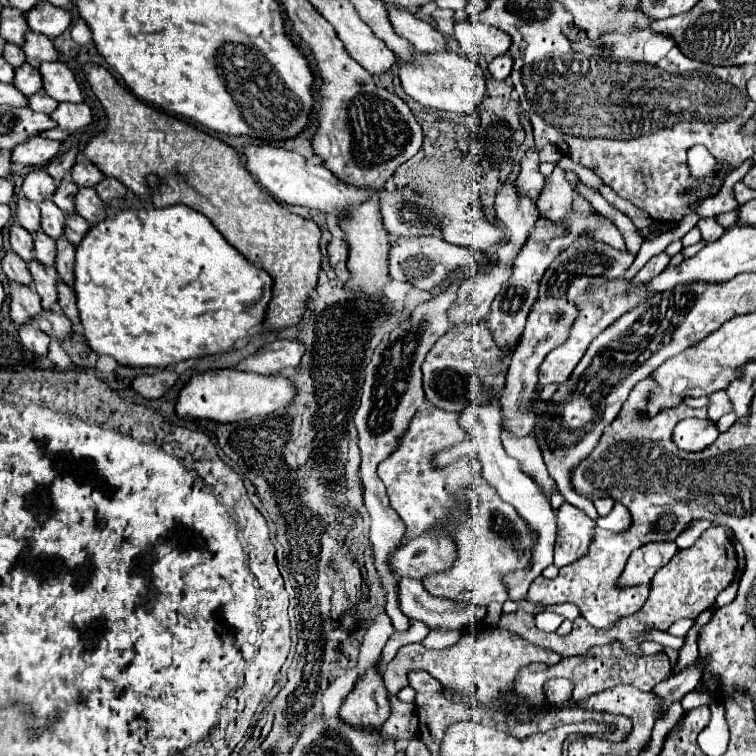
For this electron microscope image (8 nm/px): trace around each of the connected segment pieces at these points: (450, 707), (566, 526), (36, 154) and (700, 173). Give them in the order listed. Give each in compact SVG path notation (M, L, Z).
M411 671L411 673L409 673L409 685L417 691L419 739L421 739L423 743L427 743L427 747L431 749L433 755L439 755L439 743L441 743L441 739L443 739L443 731L445 731L451 723L457 723L457 721L461 721L461 719L475 719L475 721L479 721L479 719L485 719L485 717L487 717L487 713L485 713L481 707L477 707L475 703L473 703L473 705L471 705L471 703L453 703L453 701L445 699L445 697L441 695L441 685L435 683L435 679L433 679L429 673L425 673L425 671Z
M563 503L557 509L557 543L555 543L555 565L569 565L587 553L593 537L595 521L591 521L577 507Z
M39 135L19 143L19 147L15 147L15 151L11 151L13 171L17 171L21 167L43 167L59 153L59 145L61 145L61 141L51 141L51 139L45 139Z
M695 145L689 149L687 165L693 177L707 177L707 175L713 175L713 171L721 169L719 161L703 145Z

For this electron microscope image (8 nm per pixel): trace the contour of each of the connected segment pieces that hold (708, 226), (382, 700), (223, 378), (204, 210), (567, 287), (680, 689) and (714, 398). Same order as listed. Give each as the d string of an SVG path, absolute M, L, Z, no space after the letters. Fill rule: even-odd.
M711 217L711 219L701 219L699 223L697 223L697 227L699 227L699 231L701 231L701 235L703 235L703 239L707 241L707 243L711 243L711 241L717 241L723 233L725 233L725 229Z
M377 663L367 669L353 691L345 697L339 715L347 723L363 727L381 727L389 719L391 705L383 683L383 673Z
M209 369L203 373L195 373L179 391L175 401L175 415L181 419L209 419L217 423L235 423L239 419L253 419L253 417L267 417L279 409L287 409L295 399L293 383L279 375L255 375L247 371L235 369Z
M87 63L83 73L107 115L105 131L89 139L85 157L95 163L103 175L119 179L139 199L155 207L183 203L205 215L247 261L267 271L273 279L273 297L265 311L263 331L299 325L307 309L309 293L317 285L321 271L319 227L311 219L289 213L271 199L243 167L241 155L227 143L175 115L143 103L121 87L101 65ZM149 173L163 179L161 189L155 193L147 191L145 185Z
M579 239L551 263L547 273L541 279L539 285L539 299L533 305L527 327L521 335L521 341L511 357L509 373L507 373L507 387L501 397L505 417L503 427L513 431L515 435L527 435L533 427L533 409L527 407L527 401L531 401L533 391L537 387L539 377L539 365L545 359L549 351L559 347L567 341L567 335L571 333L571 323L575 323L575 315L579 315L579 307L575 307L575 299L587 291L587 287L595 283L607 283L607 279L619 279L627 271L627 267L633 263L633 255L629 251L617 251L605 243L599 241L585 241Z
M697 661L695 665L683 669L679 675L673 675L668 679L657 683L651 693L659 695L659 711L667 711L675 701L681 701L687 693L691 693L701 679L701 661Z
M717 391L715 395L709 395L709 419L719 421L727 411L731 409L731 401L725 391Z

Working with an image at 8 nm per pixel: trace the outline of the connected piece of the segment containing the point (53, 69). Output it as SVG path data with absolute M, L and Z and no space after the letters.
M61 61L43 63L39 67L39 73L43 77L45 93L49 97L53 97L55 101L71 101L71 103L83 101L81 89L79 89L71 69L65 63L61 63Z

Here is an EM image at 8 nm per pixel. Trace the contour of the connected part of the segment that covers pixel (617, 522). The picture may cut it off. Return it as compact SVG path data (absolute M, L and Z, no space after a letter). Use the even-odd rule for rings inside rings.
M615 503L615 507L611 509L609 515L597 519L597 525L603 529L609 529L609 531L623 531L629 527L629 523L631 523L631 515L629 515L627 507L623 507L621 503Z

